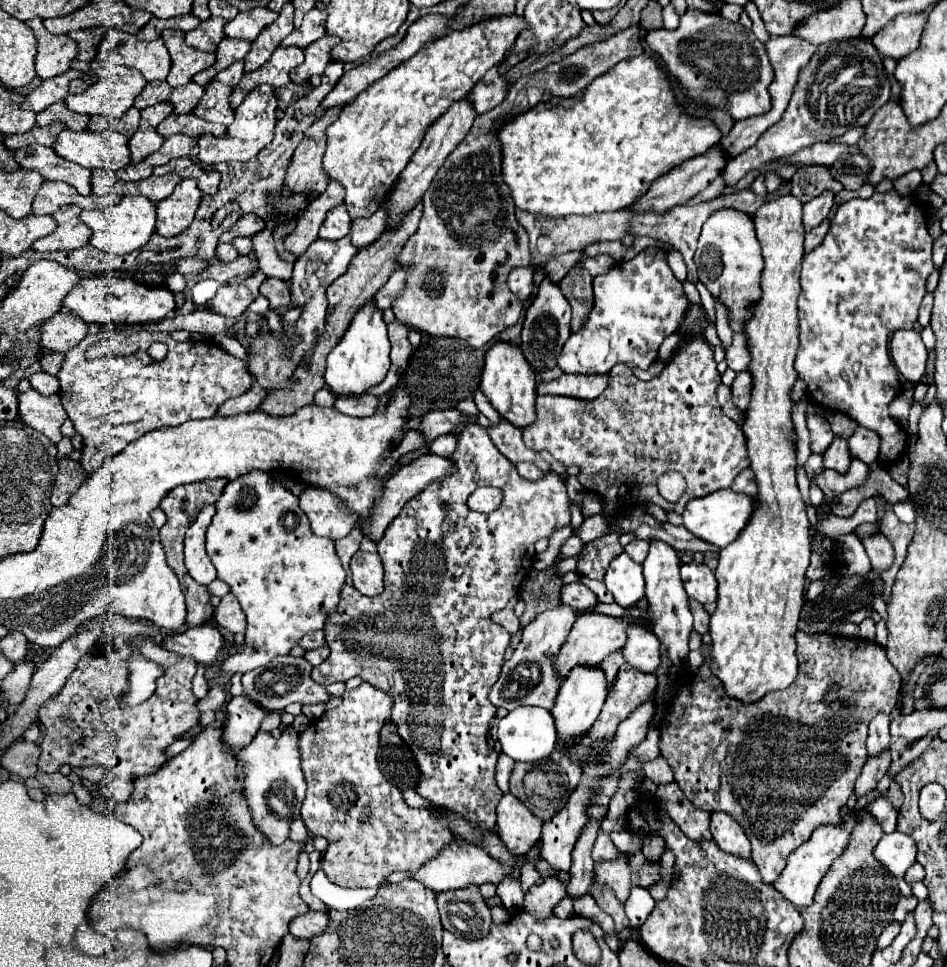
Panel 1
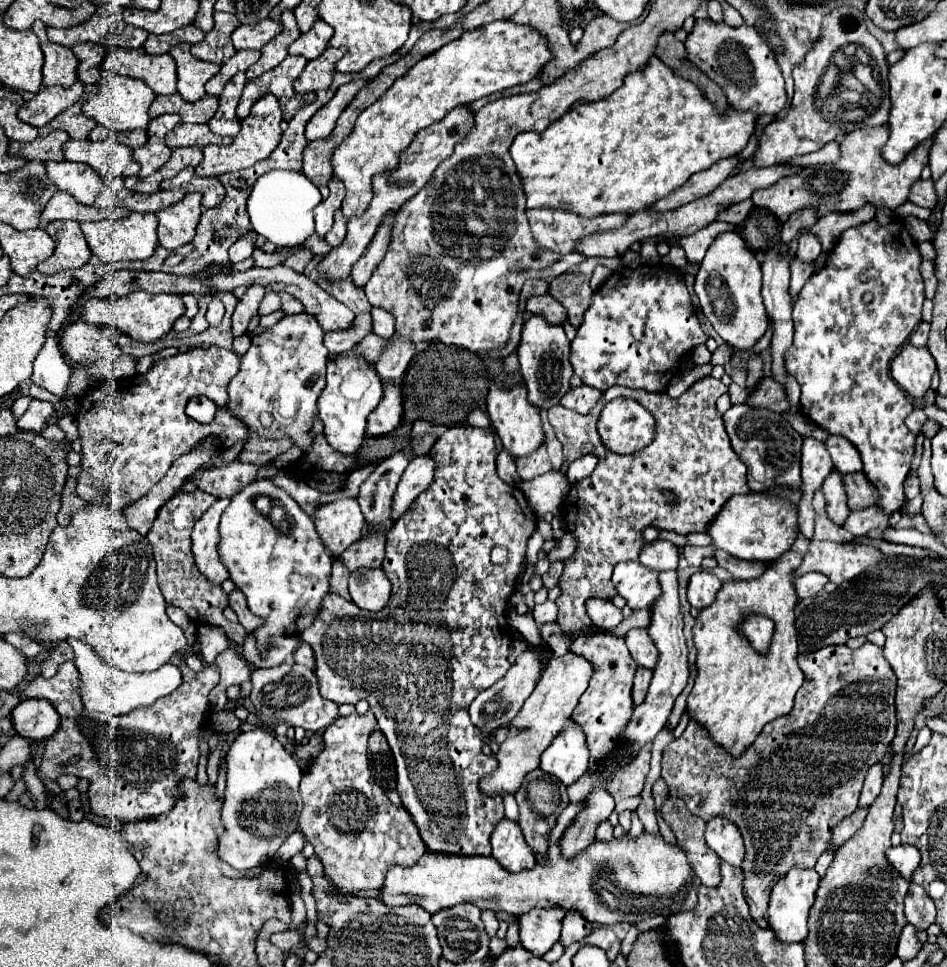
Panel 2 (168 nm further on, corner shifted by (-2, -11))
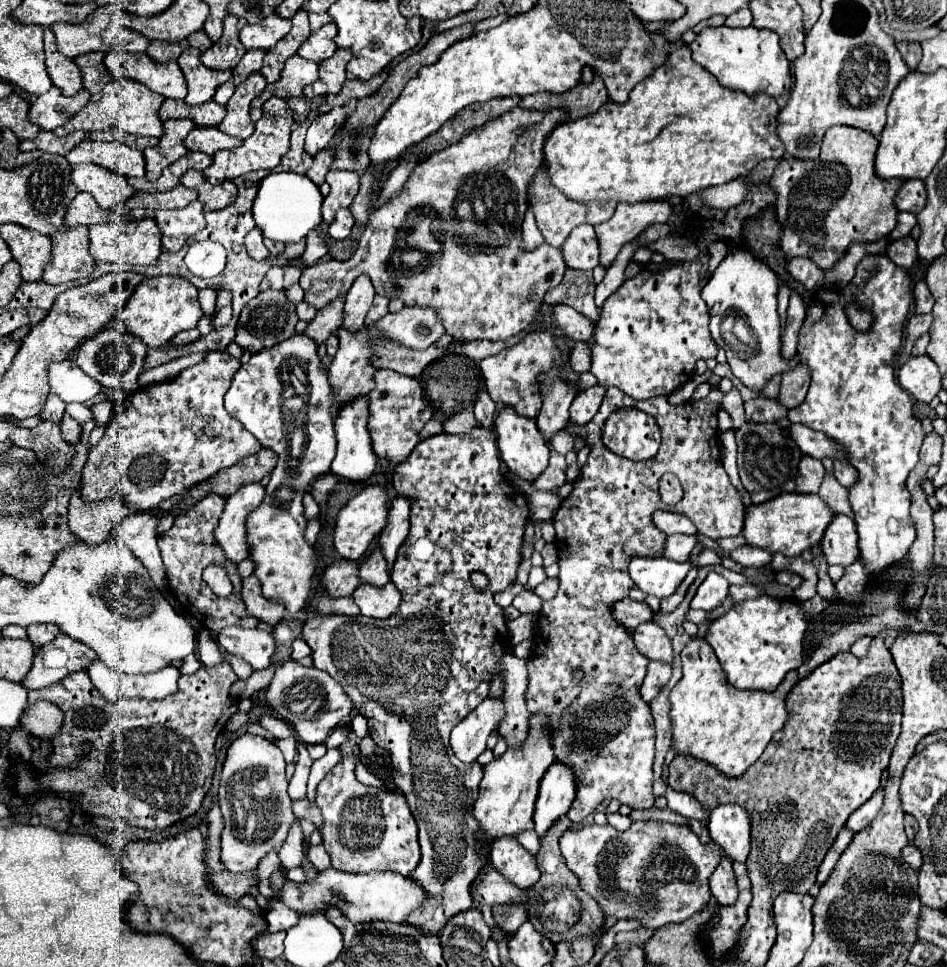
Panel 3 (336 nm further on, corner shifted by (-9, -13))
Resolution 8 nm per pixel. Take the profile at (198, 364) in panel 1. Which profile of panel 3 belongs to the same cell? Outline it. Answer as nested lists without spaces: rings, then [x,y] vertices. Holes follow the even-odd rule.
[[[208,351],[206,359],[194,367],[184,369],[178,377],[136,389],[128,397],[128,407],[116,411],[112,423],[106,427],[104,437],[90,449],[86,467],[82,471],[80,497],[84,503],[94,503],[100,499],[122,499],[132,509],[154,509],[160,501],[180,495],[182,491],[208,481],[218,471],[228,469],[240,459],[256,455],[262,445],[260,441],[242,427],[224,409],[224,395],[240,369],[240,361],[230,353]]]

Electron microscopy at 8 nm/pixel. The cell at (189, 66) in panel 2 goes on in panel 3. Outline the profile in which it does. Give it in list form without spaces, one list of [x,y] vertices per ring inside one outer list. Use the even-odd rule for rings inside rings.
[[[188,49],[184,51],[184,55],[180,55],[178,59],[180,69],[186,77],[188,83],[188,95],[184,97],[184,103],[188,105],[202,105],[204,101],[210,101],[216,93],[216,89],[226,83],[228,79],[232,79],[232,71],[216,71],[216,69],[208,69],[202,61],[200,61],[200,51],[196,49]]]

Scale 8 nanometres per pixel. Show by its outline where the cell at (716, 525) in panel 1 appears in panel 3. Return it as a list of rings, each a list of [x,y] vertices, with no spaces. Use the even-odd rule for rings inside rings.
[[[784,493],[776,499],[752,505],[746,511],[744,521],[744,537],[752,547],[764,547],[772,553],[782,551],[786,557],[798,557],[802,551],[818,545],[824,537],[826,527],[834,519],[834,511],[822,501],[820,495],[802,495],[802,493]]]

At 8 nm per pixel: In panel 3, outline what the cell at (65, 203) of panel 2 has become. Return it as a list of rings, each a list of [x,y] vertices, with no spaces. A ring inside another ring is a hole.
[[[78,193],[64,217],[64,223],[68,227],[78,227],[78,225],[96,225],[96,223],[106,223],[108,221],[108,211],[100,209],[94,201],[92,195],[88,193]]]

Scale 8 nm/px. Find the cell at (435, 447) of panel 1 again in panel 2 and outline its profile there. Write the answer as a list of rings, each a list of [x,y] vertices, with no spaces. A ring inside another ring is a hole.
[[[423,453],[413,457],[413,461],[409,463],[409,469],[405,469],[399,485],[397,485],[397,493],[393,497],[393,519],[397,519],[415,499],[417,495],[429,487],[429,481],[433,481],[435,475],[435,457],[431,453]]]

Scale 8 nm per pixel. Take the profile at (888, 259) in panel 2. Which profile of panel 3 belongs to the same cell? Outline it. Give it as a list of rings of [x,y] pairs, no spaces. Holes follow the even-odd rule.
[[[866,255],[856,271],[856,277],[842,291],[820,291],[814,305],[806,313],[806,321],[800,329],[798,355],[804,365],[812,371],[812,383],[802,405],[788,411],[792,423],[802,423],[814,431],[824,433],[838,451],[844,451],[850,465],[856,467],[858,479],[850,487],[850,507],[854,511],[854,523],[858,533],[858,549],[864,565],[866,581],[878,579],[884,571],[896,565],[912,547],[916,529],[910,519],[910,491],[906,491],[908,473],[918,463],[918,451],[926,437],[920,419],[912,413],[910,395],[900,389],[894,379],[894,359],[904,339],[904,321],[908,319],[910,307],[914,305],[912,279],[904,269],[894,265],[886,255]],[[846,299],[856,299],[862,307],[874,313],[874,325],[868,333],[858,333],[844,313]]]

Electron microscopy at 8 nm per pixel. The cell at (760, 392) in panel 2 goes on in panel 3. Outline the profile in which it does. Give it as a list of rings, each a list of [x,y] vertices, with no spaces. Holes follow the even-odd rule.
[[[798,363],[794,369],[782,373],[782,383],[780,383],[780,397],[778,401],[786,407],[786,409],[792,409],[792,407],[798,407],[804,397],[806,397],[806,391],[810,387],[810,369],[802,363]]]

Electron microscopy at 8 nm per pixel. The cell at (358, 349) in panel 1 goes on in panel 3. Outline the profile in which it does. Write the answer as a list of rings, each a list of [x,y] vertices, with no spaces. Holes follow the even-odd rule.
[[[362,397],[350,405],[340,407],[338,417],[334,421],[336,429],[336,457],[332,461],[332,473],[340,479],[352,481],[352,483],[364,483],[376,469],[376,455],[372,455],[372,445],[368,439],[368,427],[366,427],[366,415],[368,415],[368,399]]]

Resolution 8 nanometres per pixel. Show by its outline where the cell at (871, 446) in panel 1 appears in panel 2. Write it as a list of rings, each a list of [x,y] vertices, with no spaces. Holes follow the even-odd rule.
[[[831,435],[825,441],[825,445],[829,447],[829,453],[831,453],[831,459],[835,463],[835,469],[839,469],[845,475],[863,471],[861,455],[857,453],[857,449],[855,449],[855,445],[851,441],[843,439],[841,435]]]

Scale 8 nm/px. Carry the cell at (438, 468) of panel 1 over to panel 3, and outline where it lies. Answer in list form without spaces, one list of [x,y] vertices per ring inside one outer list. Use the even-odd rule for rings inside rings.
[[[336,559],[322,575],[322,587],[326,591],[326,595],[330,595],[332,599],[338,597],[348,597],[356,591],[358,583],[356,583],[356,563],[352,561],[344,561],[344,559]]]

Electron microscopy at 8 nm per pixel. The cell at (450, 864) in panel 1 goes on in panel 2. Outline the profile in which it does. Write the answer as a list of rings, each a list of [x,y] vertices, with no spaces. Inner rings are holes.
[[[643,833],[637,839],[625,835],[623,839],[613,839],[609,843],[595,841],[589,849],[581,851],[573,861],[565,861],[559,853],[559,845],[551,845],[547,851],[547,861],[537,863],[529,871],[509,873],[503,869],[493,857],[465,857],[465,855],[449,855],[449,853],[425,853],[411,867],[393,867],[385,877],[385,885],[381,889],[381,899],[387,905],[409,905],[417,903],[429,913],[437,913],[445,907],[453,907],[457,903],[473,903],[479,909],[491,911],[507,911],[511,915],[523,915],[533,907],[563,907],[577,909],[589,923],[593,925],[615,925],[615,923],[639,923],[653,915],[673,915],[679,911],[689,911],[697,903],[697,887],[699,881],[687,863],[685,853],[677,845],[667,845],[661,835]]]

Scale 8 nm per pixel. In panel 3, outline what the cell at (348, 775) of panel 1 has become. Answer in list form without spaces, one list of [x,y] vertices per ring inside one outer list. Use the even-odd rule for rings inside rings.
[[[350,731],[348,741],[342,745],[342,763],[338,763],[316,787],[316,805],[324,817],[322,839],[332,867],[344,873],[394,871],[410,875],[420,863],[420,845],[418,827],[408,803],[402,793],[362,785],[354,775],[354,751],[358,751],[358,739],[354,731]]]

